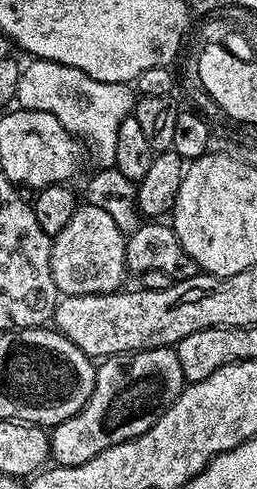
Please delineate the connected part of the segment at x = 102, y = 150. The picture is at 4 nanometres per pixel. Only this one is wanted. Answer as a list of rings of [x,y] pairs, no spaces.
[[[33,59],[21,71],[17,88],[16,104],[23,109],[43,111],[55,115],[59,123],[86,146],[87,157],[94,161],[97,169],[111,169],[115,166],[115,143],[119,139],[119,123],[130,116],[135,104],[135,89],[132,84],[116,81],[107,83],[91,79],[75,67],[63,63]]]

